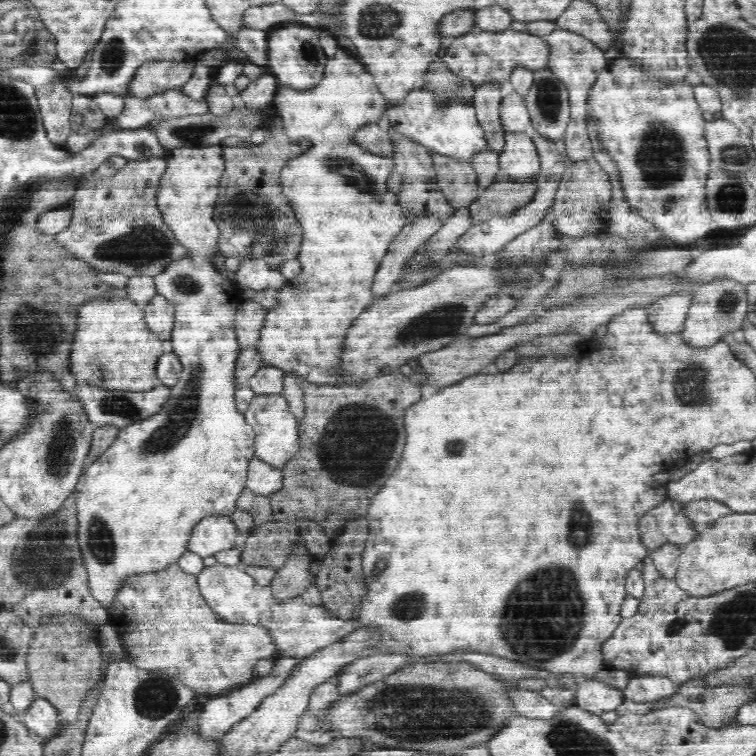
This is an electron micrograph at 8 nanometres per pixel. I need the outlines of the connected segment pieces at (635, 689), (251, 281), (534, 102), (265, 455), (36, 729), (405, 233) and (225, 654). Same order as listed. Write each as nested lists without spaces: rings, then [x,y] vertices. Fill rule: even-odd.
[[[642,674],[631,676],[622,691],[626,700],[635,703],[652,703],[672,696],[676,684],[662,675]]]
[[[256,258],[240,263],[240,268],[236,272],[236,281],[242,288],[254,290],[266,287],[282,289],[289,285],[282,272],[271,270],[266,263]]]
[[[549,66],[532,71],[532,86],[525,94],[533,128],[546,138],[564,138],[570,120],[568,87]]]
[[[281,393],[256,394],[250,406],[245,410],[247,423],[255,430],[255,456],[274,468],[281,469],[290,462],[300,450],[298,421],[291,413],[289,402]]]
[[[35,695],[24,713],[24,725],[43,741],[54,736],[60,728],[61,722],[56,717],[58,710],[47,698]]]
[[[432,217],[415,220],[414,223],[404,225],[394,240],[390,240],[390,246],[386,256],[380,260],[380,266],[374,276],[372,284],[372,296],[375,299],[389,295],[405,268],[409,257],[424,242],[428,240],[442,226],[442,221],[436,221]]]
[[[177,562],[157,571],[136,572],[120,582],[112,602],[106,607],[107,624],[116,629],[126,662],[151,672],[164,671],[170,678],[177,678],[196,694],[216,696],[254,678],[254,662],[258,658],[275,659],[277,656],[264,629],[248,623],[234,624],[221,619],[217,612],[208,606],[200,592],[197,575],[188,574]]]

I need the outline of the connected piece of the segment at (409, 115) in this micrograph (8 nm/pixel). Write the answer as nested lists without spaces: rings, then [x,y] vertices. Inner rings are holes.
[[[418,84],[400,100],[389,102],[386,116],[389,130],[416,143],[428,152],[471,164],[478,153],[488,148],[485,130],[479,123],[473,96],[457,96],[451,92],[436,92]]]

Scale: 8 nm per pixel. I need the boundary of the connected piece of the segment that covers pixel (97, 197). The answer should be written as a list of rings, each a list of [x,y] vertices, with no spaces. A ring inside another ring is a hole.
[[[148,158],[128,161],[124,168],[107,178],[96,176],[96,170],[84,172],[77,178],[70,202],[71,222],[57,233],[60,243],[98,272],[120,272],[129,278],[156,277],[172,262],[188,258],[190,250],[178,242],[159,209],[157,196],[164,170],[165,158]]]

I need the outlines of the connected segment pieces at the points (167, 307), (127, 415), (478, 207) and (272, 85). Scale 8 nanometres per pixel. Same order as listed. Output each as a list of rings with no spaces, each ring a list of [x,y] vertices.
[[[158,294],[143,310],[146,312],[145,318],[150,330],[156,332],[158,339],[164,342],[171,340],[176,322],[175,309],[172,303],[164,300],[164,297]]]
[[[77,381],[72,390],[64,389],[64,395],[68,395],[68,399],[74,399],[78,405],[82,405],[82,410],[86,413],[92,428],[100,428],[104,424],[115,424],[123,428],[131,422],[138,422],[138,420],[144,420],[144,418],[156,414],[168,398],[169,390],[170,388],[161,385],[143,392],[116,391]]]
[[[537,174],[529,180],[514,181],[507,178],[499,178],[489,185],[486,190],[469,204],[473,224],[499,218],[513,213],[532,202],[539,191]]]
[[[262,67],[264,71],[256,80],[250,80],[244,90],[239,91],[238,100],[245,103],[248,108],[266,108],[272,105],[273,98],[279,89],[279,80],[269,70],[269,67]]]

